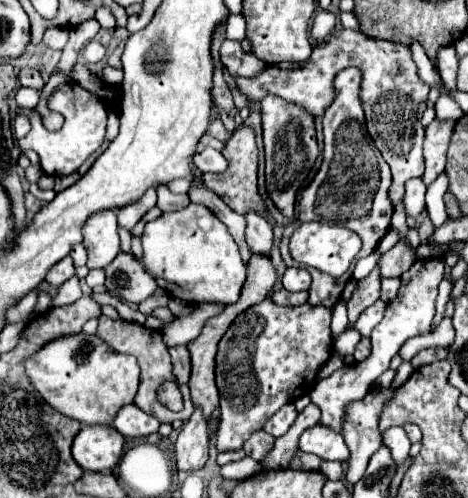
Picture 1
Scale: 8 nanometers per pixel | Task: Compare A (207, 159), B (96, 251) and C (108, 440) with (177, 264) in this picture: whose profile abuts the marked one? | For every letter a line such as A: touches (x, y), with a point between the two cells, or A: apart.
A: apart
B: apart
C: apart

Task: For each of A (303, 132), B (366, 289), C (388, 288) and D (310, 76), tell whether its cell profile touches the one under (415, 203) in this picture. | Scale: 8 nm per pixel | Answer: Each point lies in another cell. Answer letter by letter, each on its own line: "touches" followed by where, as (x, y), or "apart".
A: apart
B: apart
C: apart
D: touches (405, 184)

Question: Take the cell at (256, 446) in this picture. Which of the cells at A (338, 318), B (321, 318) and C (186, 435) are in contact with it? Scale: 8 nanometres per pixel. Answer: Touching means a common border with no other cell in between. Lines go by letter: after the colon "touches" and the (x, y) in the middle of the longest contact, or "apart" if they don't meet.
A: apart
B: touches (251, 436)
C: apart

